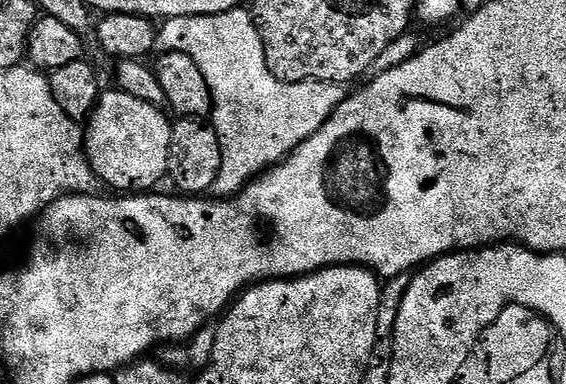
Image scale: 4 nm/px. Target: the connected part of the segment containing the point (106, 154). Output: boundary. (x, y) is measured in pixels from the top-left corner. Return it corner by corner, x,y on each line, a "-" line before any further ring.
104,91
91,111
83,133
88,169
119,194
147,194
167,176
172,121
158,104
141,102
133,94

